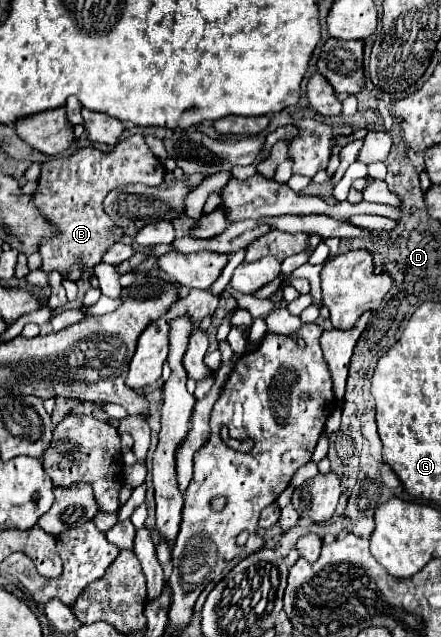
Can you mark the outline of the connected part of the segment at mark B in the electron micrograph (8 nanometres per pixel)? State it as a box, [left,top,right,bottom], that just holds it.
[33,135,165,271]

